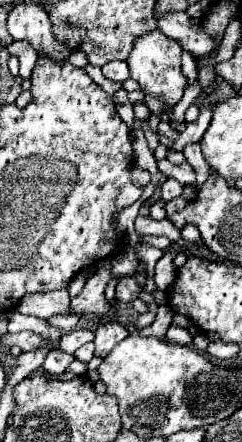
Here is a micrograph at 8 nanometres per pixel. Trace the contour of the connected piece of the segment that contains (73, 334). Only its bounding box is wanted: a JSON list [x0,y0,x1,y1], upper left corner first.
[59,328,93,354]

